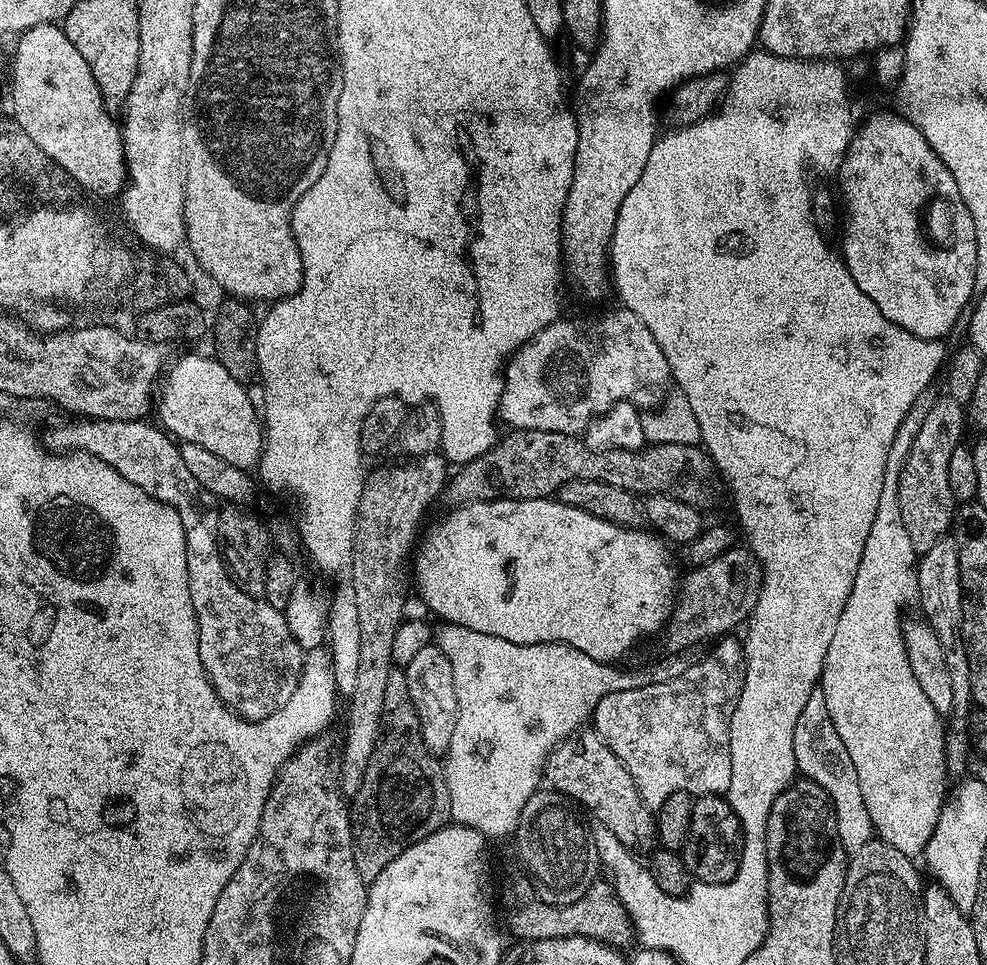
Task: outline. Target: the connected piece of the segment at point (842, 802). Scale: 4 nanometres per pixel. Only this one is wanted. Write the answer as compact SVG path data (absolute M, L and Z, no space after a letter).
M820 686L812 691L810 698L806 698L806 706L802 706L802 714L798 714L798 726L794 726L794 758L797 773L803 779L814 781L828 796L832 815L836 818L836 838L840 847L849 854L862 850L862 846L874 838L870 814L866 802L862 802L862 789L858 786L854 762L850 762L842 738L838 738Z

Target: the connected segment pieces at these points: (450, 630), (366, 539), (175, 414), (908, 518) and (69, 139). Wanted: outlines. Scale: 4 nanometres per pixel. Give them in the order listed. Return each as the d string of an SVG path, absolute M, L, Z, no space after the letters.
M444 624L441 629L441 632L439 629L435 633L434 643L436 647L444 651L446 658L450 658L450 666L454 670L454 690L458 698L454 738L450 738L450 746L442 760L446 790L450 794L450 817L455 823L478 830L486 838L492 838L492 836L511 837L515 833L522 814L522 806L526 806L526 802L530 802L530 798L537 795L539 788L536 787L539 786L540 780L542 784L542 777L545 775L548 756L552 749L560 741L565 740L570 733L577 731L591 717L598 702L602 702L602 698L606 698L606 694L614 694L618 690L638 690L647 684L670 682L670 678L678 678L678 674L686 674L688 667L694 663L693 657L688 657L691 655L672 654L676 656L660 660L657 664L650 665L648 669L638 668L634 672L619 672L619 667L600 664L594 658L590 658L590 654L582 654L582 650L574 650L568 644L515 644L514 642L506 642L502 638L494 638L494 634L478 634L474 630L463 628L457 624Z
M439 453L406 463L404 466L374 471L369 478L367 475L360 489L354 539L351 542L351 570L348 573L348 583L358 609L358 631L361 632L361 657L351 695L354 697L352 722L368 722L374 706L378 706L374 704L374 692L376 696L385 693L386 678L394 666L394 638L405 619L406 572L400 565L413 549L417 523L438 494L443 493L448 481L448 463Z
M192 352L189 356L180 356L175 360L176 357L167 365L158 384L158 403L154 412L160 415L159 427L177 441L202 446L202 450L218 454L218 458L222 458L222 462L230 462L230 466L245 470L255 469L260 463L260 452L264 449L264 429L258 411L247 398L247 387L211 355L199 356Z
M944 394L933 402L930 414L923 420L906 464L902 468L898 482L898 506L902 510L902 526L910 534L910 542L917 554L930 550L934 542L949 535L954 524L958 502L950 494L950 482L946 479L946 469L950 454L961 447L960 435L966 428L966 408L951 396Z
M59 23L43 24L26 30L19 37L16 53L12 56L12 112L20 129L30 134L30 139L38 150L46 153L68 176L69 181L81 184L100 196L115 197L128 180L128 163L124 160L124 138L119 123L112 121L109 105L104 103L94 82L86 58L74 50L74 42L66 38Z

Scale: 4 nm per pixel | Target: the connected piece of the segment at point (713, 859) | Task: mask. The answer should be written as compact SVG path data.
M698 796L693 799L690 830L682 849L685 866L693 881L702 884L725 884L738 874L740 855L744 845L738 814L724 796Z

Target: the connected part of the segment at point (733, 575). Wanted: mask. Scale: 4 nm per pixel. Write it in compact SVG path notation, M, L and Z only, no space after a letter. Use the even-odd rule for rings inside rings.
M733 546L729 552L723 552L718 560L685 571L678 584L678 599L672 618L666 625L666 637L676 647L673 649L692 650L688 648L703 640L715 641L725 634L735 633L732 631L739 624L741 627L754 610L763 581L764 569L760 567L760 561L744 546Z

